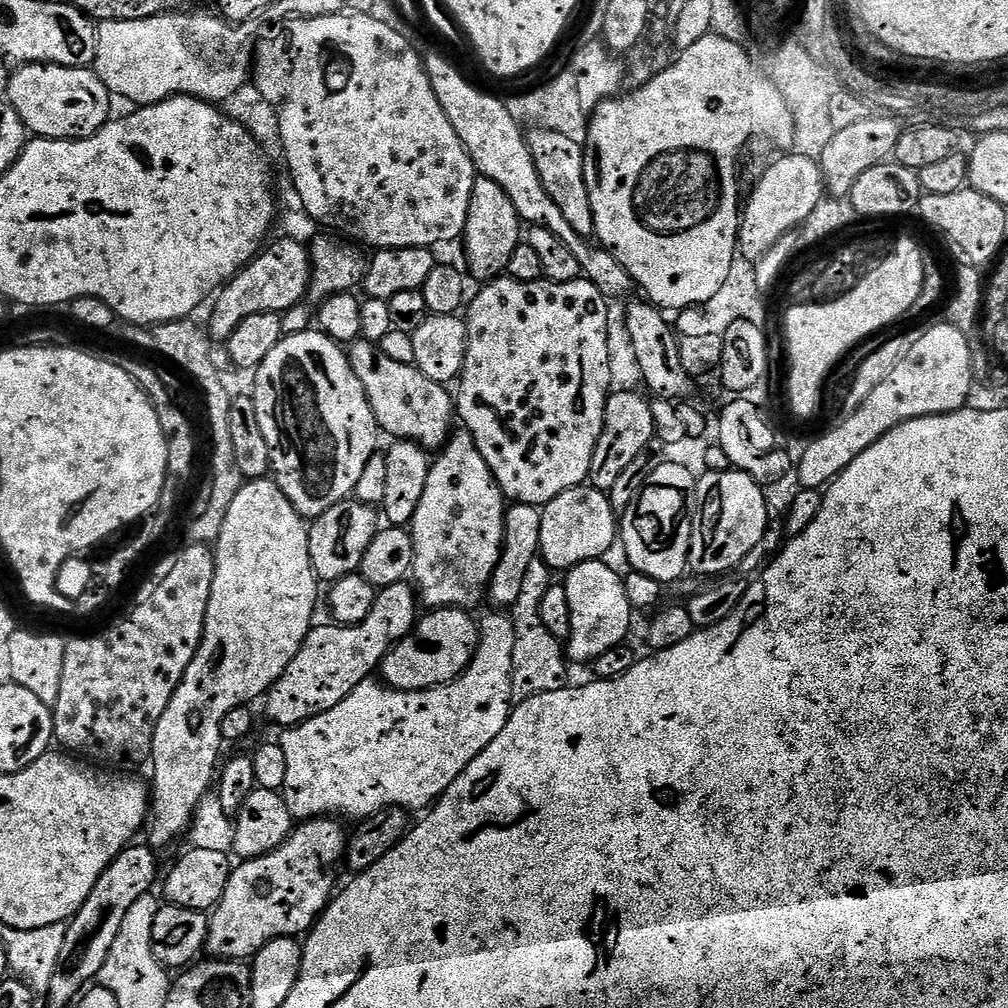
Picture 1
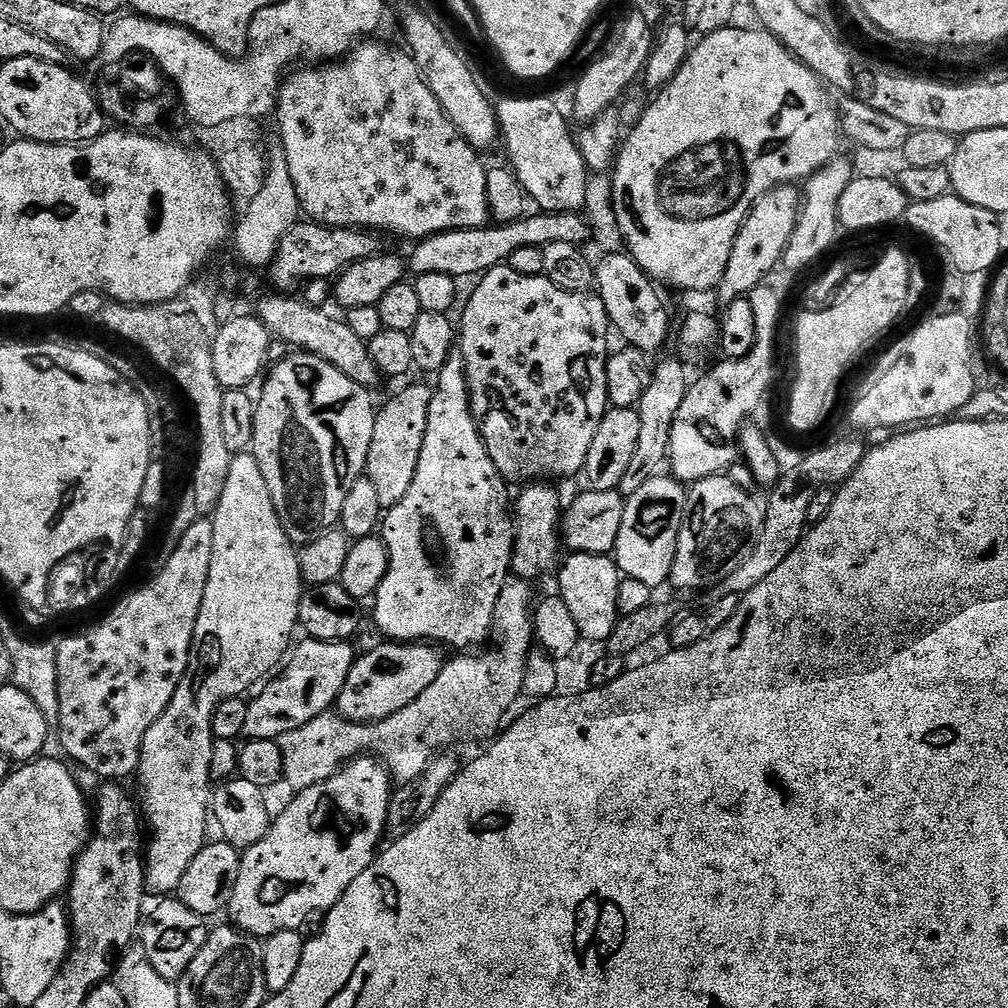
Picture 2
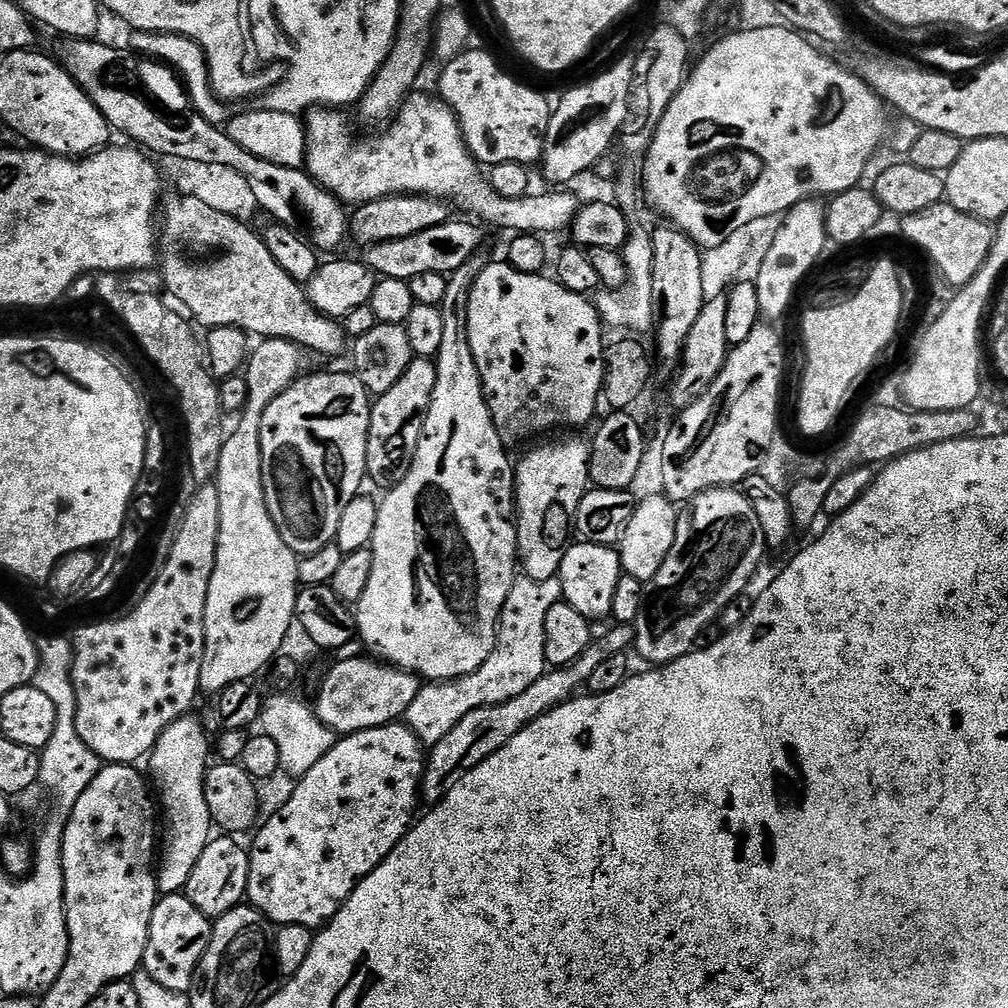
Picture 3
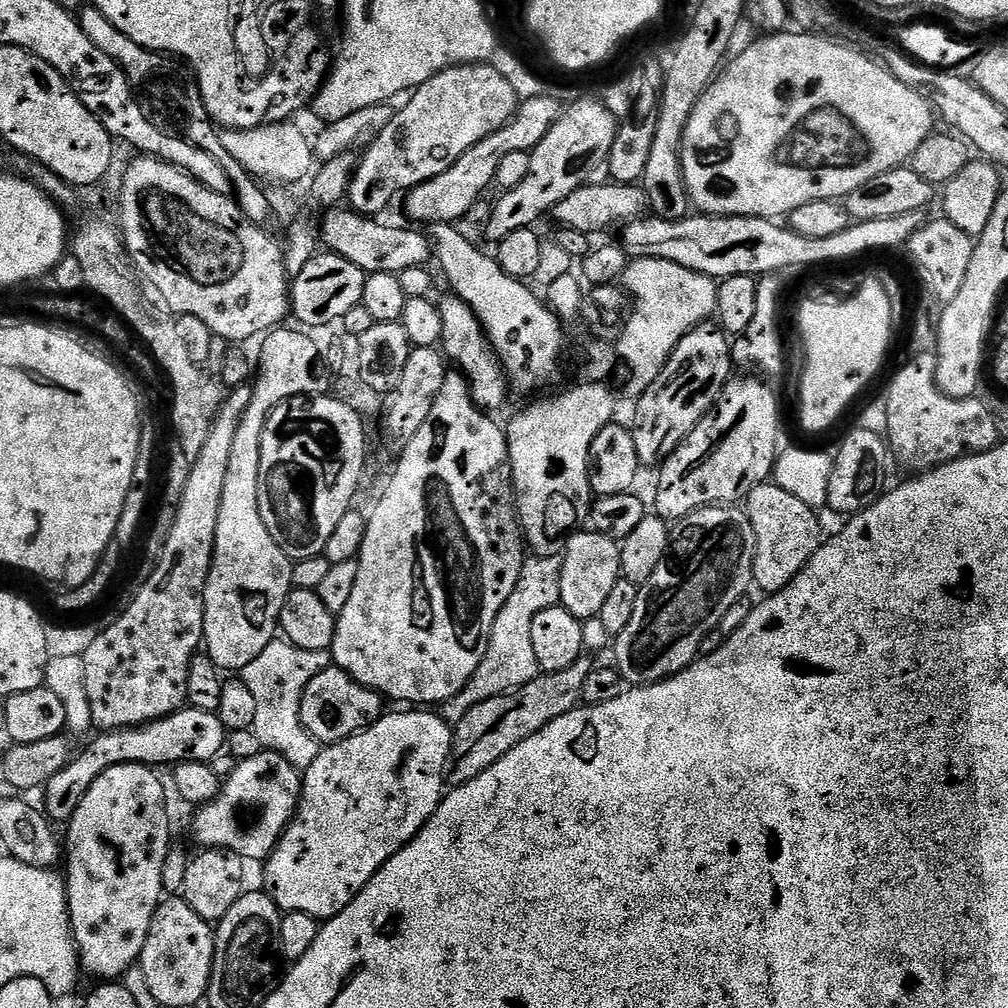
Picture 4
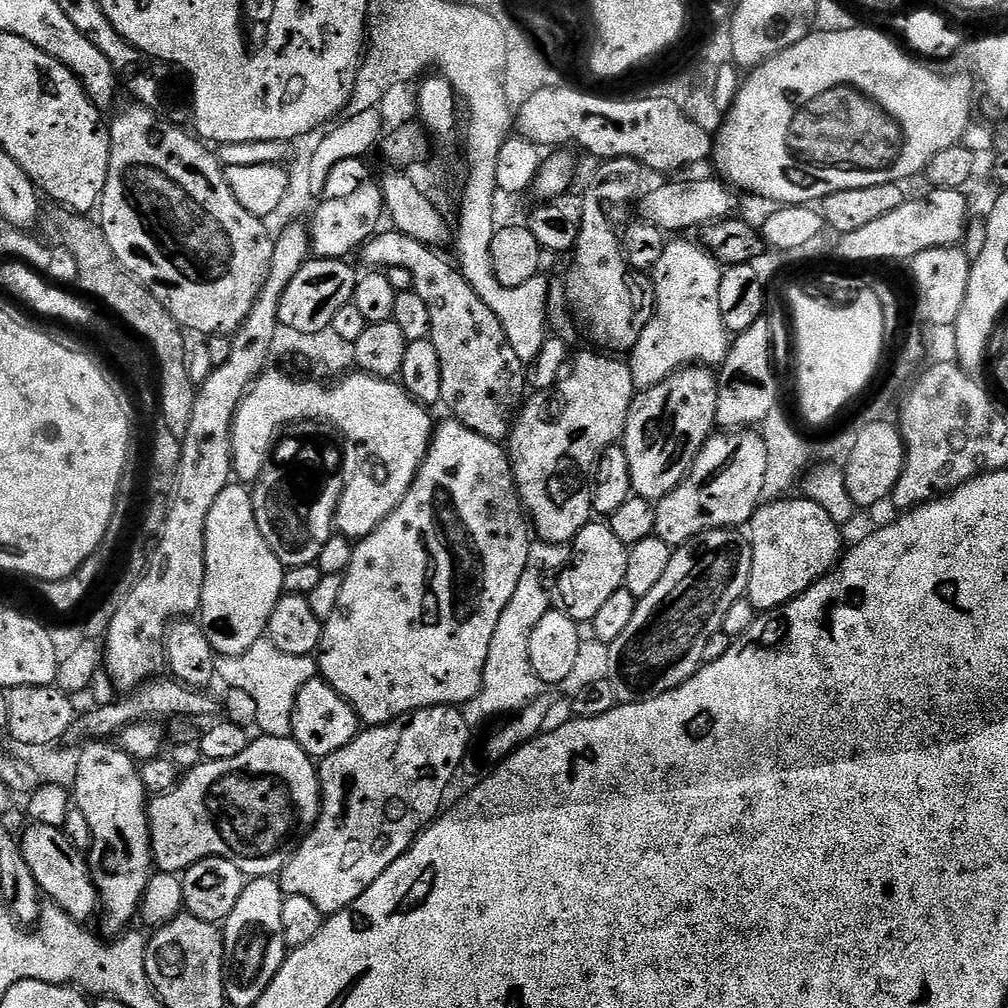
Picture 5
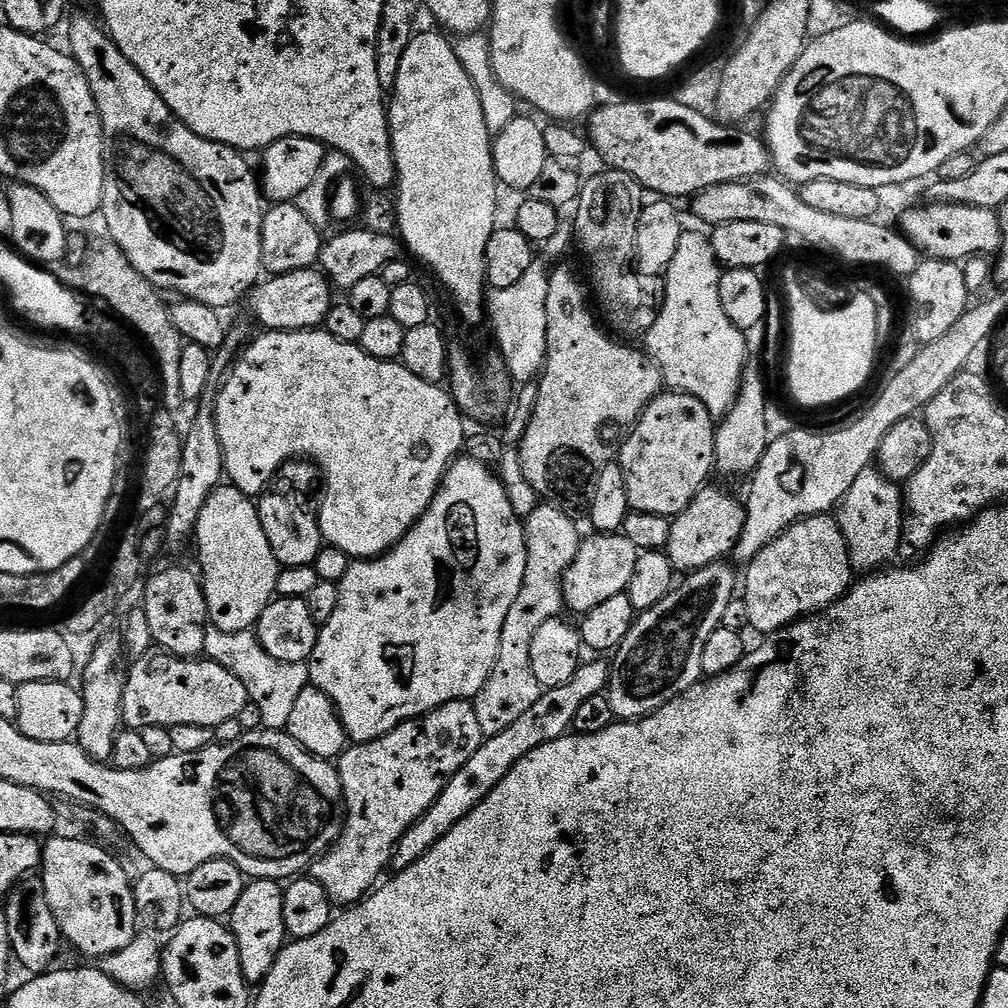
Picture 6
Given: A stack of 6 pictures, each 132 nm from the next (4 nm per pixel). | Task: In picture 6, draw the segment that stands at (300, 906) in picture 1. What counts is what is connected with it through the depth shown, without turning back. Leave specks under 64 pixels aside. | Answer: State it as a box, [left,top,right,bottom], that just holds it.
[310,700,485,905]

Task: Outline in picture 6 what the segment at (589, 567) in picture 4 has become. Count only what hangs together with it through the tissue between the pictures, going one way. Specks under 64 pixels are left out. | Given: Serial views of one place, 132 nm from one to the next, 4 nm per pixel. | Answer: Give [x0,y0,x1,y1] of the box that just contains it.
[564,534,639,614]

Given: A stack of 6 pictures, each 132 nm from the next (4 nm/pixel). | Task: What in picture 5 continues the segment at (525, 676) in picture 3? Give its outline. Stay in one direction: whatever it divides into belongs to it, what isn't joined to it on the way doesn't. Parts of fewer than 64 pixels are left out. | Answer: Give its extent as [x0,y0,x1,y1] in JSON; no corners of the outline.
[462,542,569,730]

